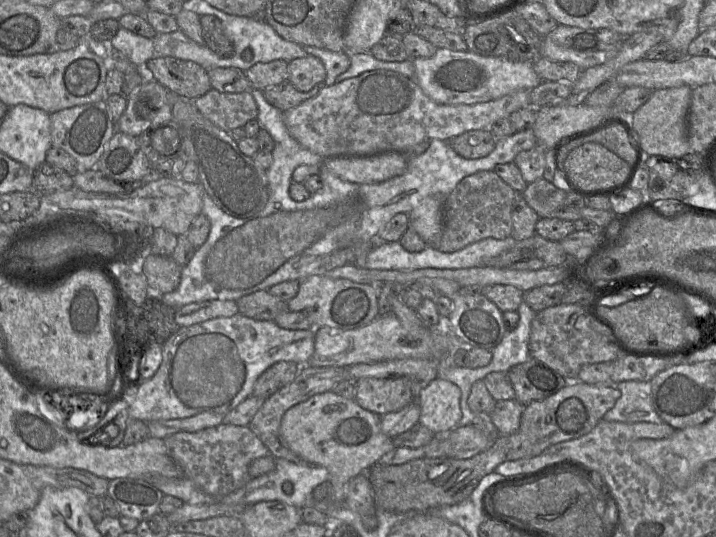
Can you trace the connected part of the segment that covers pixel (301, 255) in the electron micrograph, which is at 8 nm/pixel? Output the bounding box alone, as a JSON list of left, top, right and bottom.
[158,88,538,309]

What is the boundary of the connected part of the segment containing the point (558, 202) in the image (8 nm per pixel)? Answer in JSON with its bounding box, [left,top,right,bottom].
[521,177,567,218]

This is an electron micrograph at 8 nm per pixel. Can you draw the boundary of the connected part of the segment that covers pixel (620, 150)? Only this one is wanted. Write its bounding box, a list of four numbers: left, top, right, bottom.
[557,123,639,171]

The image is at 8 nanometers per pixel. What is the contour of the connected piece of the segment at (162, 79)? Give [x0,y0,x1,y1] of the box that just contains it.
[145,57,212,100]

